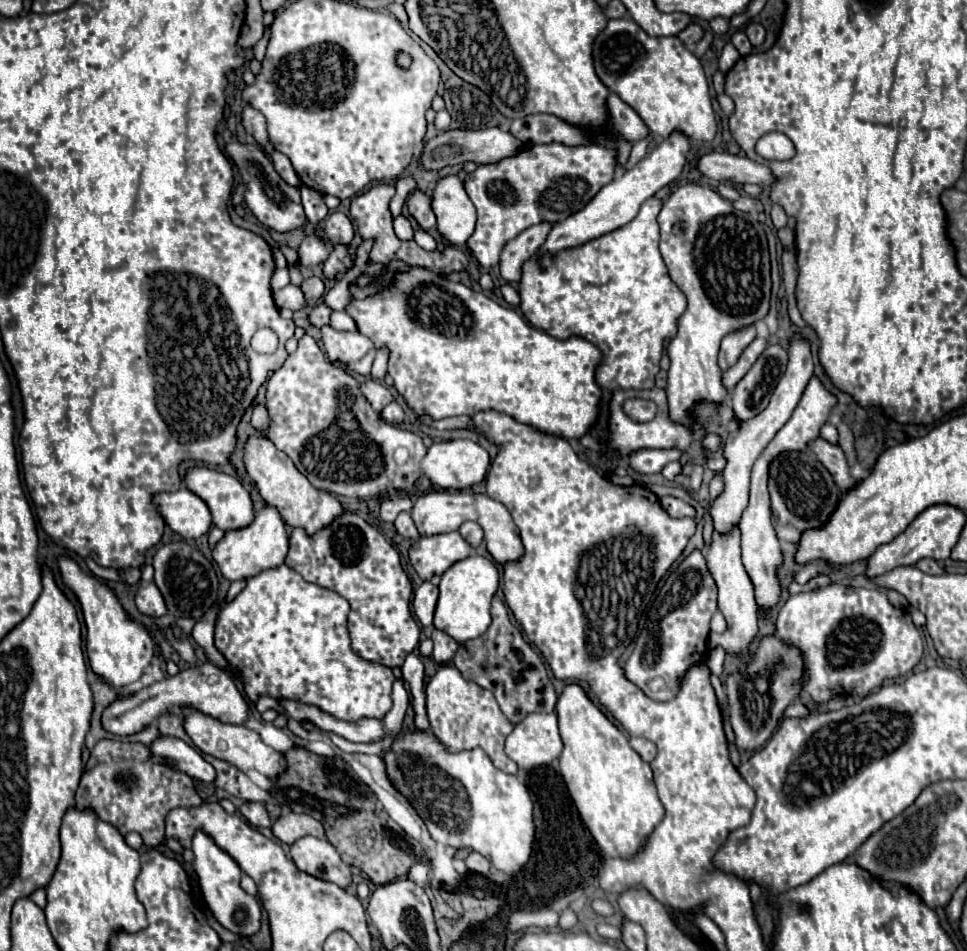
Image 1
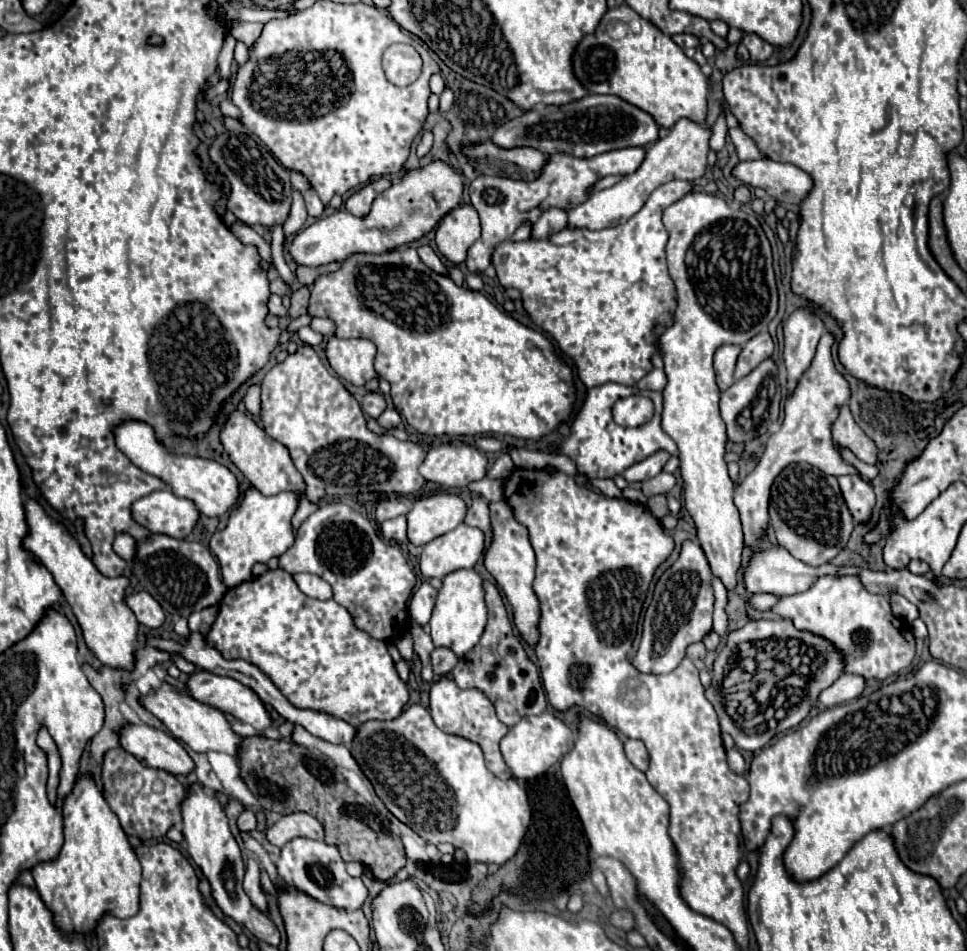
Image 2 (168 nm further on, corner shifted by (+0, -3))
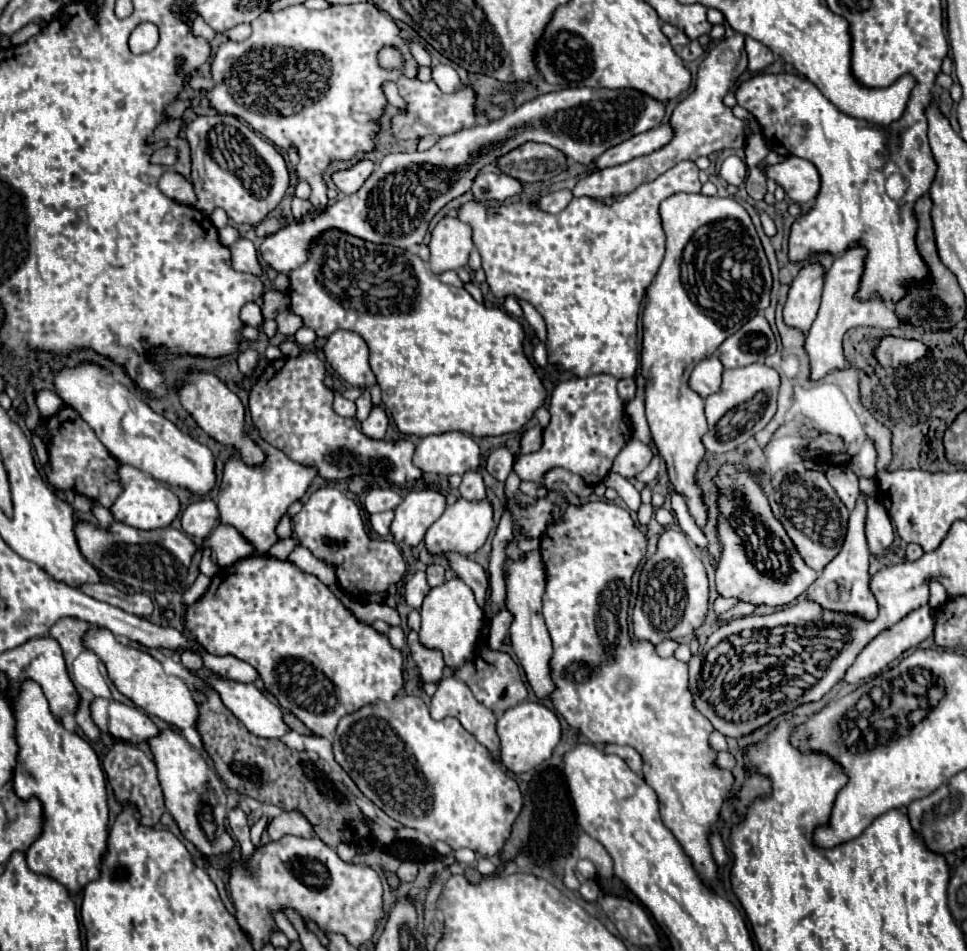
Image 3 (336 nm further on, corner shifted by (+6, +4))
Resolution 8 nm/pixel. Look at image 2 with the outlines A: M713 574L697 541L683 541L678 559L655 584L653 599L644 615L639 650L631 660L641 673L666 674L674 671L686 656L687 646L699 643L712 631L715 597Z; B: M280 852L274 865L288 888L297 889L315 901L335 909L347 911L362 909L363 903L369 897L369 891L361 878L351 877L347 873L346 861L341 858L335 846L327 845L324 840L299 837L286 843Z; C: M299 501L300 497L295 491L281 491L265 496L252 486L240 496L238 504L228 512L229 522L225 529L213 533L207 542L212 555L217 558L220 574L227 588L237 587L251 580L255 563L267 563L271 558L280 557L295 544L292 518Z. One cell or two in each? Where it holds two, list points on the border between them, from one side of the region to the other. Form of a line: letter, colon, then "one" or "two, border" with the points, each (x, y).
A: one
B: one
C: one

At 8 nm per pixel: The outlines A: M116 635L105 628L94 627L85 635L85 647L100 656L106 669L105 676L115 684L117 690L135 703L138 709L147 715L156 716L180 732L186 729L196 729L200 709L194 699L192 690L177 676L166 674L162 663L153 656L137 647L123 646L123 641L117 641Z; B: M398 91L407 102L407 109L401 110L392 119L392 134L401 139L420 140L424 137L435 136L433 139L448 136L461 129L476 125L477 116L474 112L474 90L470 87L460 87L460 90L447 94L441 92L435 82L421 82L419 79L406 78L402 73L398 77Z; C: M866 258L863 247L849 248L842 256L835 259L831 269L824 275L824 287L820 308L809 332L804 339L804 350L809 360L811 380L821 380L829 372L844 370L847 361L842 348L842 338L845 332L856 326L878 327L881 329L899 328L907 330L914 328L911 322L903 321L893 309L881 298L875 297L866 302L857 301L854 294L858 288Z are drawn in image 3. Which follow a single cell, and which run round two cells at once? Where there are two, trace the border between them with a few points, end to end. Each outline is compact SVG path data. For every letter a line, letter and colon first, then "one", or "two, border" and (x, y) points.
A: one
B: one
C: one

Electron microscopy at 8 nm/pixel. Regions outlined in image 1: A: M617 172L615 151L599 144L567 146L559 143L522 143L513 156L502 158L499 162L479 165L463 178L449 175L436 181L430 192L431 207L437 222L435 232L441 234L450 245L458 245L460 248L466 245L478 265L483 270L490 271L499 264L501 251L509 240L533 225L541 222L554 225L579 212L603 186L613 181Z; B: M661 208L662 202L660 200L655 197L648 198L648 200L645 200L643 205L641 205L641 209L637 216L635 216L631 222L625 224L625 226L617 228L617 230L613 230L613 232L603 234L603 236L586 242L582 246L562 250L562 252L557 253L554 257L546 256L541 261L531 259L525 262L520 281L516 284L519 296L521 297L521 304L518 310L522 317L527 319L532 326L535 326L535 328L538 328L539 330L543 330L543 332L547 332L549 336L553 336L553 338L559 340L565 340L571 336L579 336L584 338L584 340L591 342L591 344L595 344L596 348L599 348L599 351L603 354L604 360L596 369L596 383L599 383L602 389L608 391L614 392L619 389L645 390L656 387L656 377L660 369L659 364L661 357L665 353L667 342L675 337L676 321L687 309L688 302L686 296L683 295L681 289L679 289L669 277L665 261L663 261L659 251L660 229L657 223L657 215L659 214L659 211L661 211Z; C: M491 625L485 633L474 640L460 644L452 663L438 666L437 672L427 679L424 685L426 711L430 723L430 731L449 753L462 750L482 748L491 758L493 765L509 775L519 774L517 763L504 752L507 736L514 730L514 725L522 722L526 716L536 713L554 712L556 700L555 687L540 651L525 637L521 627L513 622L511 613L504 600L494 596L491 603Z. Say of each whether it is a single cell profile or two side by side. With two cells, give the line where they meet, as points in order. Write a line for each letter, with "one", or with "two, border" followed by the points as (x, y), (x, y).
A: two, border (463, 178), (464, 190), (475, 209), (474, 229), (468, 236), (466, 244)
B: one
C: two, border (451, 664), (466, 678), (485, 687), (494, 696), (502, 713), (513, 725)

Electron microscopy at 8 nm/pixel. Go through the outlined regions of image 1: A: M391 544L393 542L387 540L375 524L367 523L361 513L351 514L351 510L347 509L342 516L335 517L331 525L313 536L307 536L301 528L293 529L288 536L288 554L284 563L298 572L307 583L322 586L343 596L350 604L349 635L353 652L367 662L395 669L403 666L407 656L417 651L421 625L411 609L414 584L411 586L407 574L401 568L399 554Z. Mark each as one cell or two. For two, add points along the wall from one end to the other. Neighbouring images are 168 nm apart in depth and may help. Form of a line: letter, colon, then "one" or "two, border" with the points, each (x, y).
A: one

